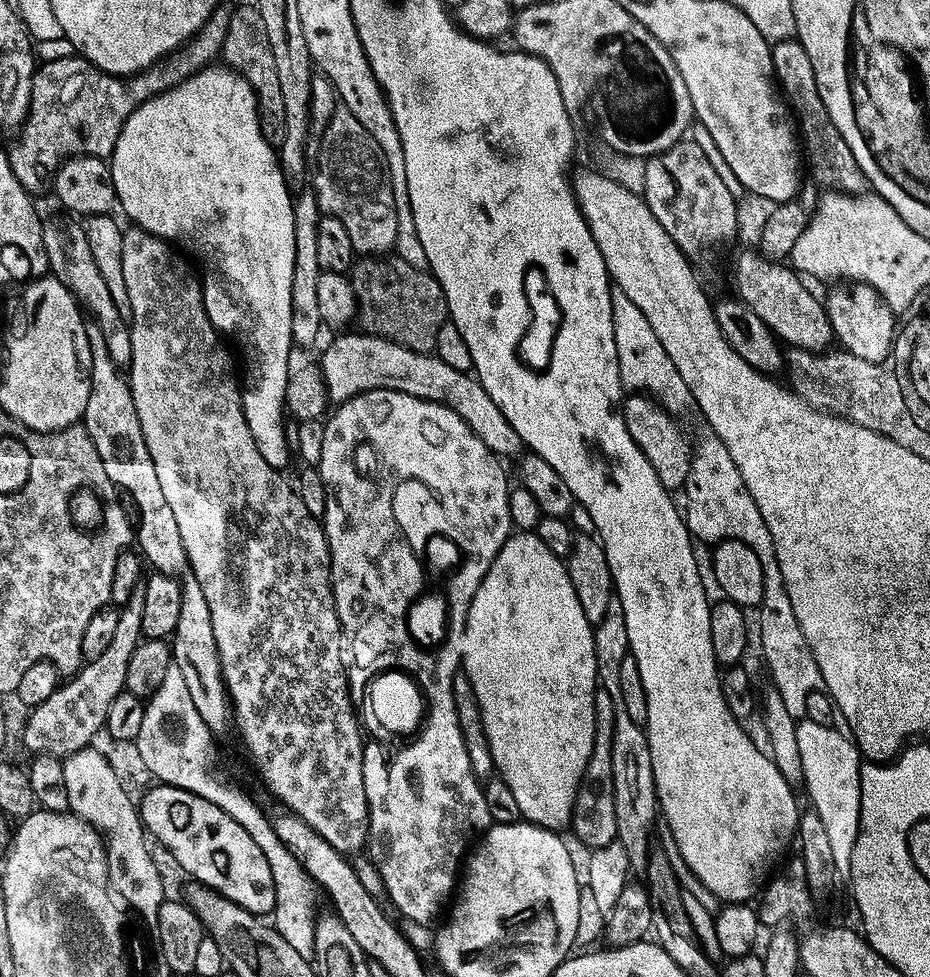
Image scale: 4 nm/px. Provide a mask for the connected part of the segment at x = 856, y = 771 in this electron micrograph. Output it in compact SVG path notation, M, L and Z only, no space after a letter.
M804 718L797 723L799 757L802 758L803 790L808 791L811 811L816 812L826 829L831 845L831 857L837 873L848 874L851 855L859 832L860 788L862 765L860 749L836 726L818 726Z

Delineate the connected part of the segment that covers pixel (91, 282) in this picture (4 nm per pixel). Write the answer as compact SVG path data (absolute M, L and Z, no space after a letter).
M66 214L64 216L45 217L42 222L43 226L43 246L44 258L47 258L51 268L52 275L56 280L62 282L76 297L77 301L91 314L95 315L96 323L99 325L106 338L107 349L110 352L111 360L117 366L127 365L132 359L132 334L131 329L127 326L125 319L118 314L117 307L114 306L114 300L110 295L110 290L106 287L106 282L102 279L102 274L98 271L98 266L94 263L94 258L90 255L89 242L86 241L86 234L83 225L73 217Z

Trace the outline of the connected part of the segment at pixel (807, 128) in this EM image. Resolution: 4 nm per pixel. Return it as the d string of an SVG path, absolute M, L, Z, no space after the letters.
M777 40L771 45L772 75L783 99L786 101L794 123L802 141L802 152L806 157L806 168L821 184L821 189L834 192L860 194L868 188L868 180L862 174L854 154L850 154L850 146L846 146L846 138L838 134L838 126L830 122L830 114L822 103L822 94L818 94L818 82L814 78L814 65L811 64L806 50L802 50L800 41Z

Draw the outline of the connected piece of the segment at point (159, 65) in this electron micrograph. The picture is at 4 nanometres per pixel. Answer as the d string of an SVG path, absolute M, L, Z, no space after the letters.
M224 6L215 8L210 14L210 18L206 18L206 22L189 40L184 41L179 48L169 52L167 56L157 60L147 70L133 72L130 76L115 76L109 72L103 72L101 68L94 67L89 60L79 54L41 63L32 73L32 96L28 106L28 116L22 125L25 142L36 144L37 182L44 184L48 180L49 183L54 176L52 167L59 165L65 158L73 156L111 157L112 151L116 149L122 126L128 121L129 114L138 106L146 103L150 97L158 96L167 88L173 88L186 82L186 78L209 67L215 61L212 59L217 59L220 53L225 42L226 26L229 24L229 9Z

